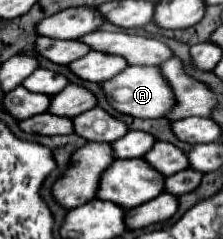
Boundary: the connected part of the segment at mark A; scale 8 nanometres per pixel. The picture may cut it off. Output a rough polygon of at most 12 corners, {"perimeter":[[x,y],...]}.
{"perimeter":[[127,67],[103,83],[131,117],[171,113],[175,95],[159,67]]}

